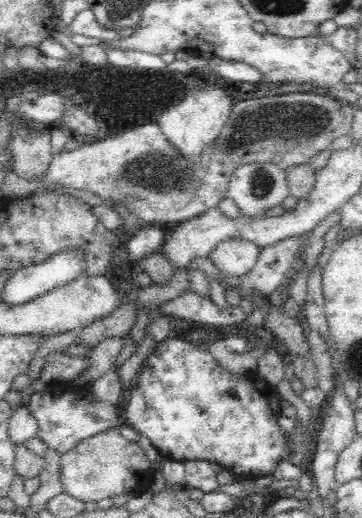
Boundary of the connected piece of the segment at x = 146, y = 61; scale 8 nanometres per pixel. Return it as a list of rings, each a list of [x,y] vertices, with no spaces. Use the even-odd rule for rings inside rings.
[[[100,40],[99,46],[106,51],[107,63],[114,65],[114,67],[156,71],[167,67],[167,64],[161,59],[161,55],[106,46],[102,40]]]

